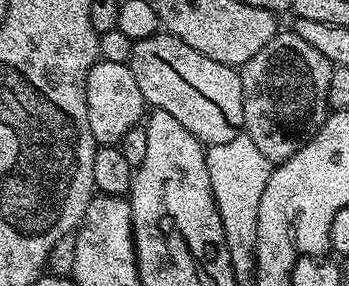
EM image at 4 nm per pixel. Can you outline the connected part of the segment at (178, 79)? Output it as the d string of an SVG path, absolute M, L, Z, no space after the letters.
M161 31L132 42L130 68L145 102L152 109L174 115L174 119L178 119L178 123L182 123L182 127L186 127L186 131L205 146L227 143L242 132L242 79L233 66L206 59L202 51L194 51L194 47L186 47L182 39Z

